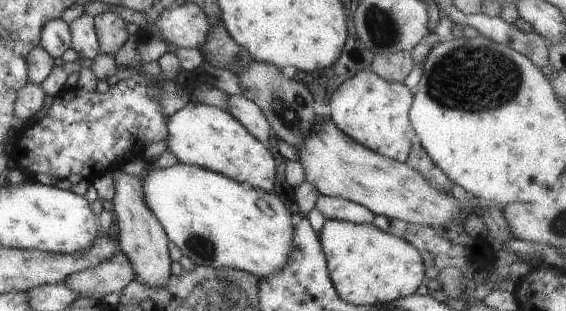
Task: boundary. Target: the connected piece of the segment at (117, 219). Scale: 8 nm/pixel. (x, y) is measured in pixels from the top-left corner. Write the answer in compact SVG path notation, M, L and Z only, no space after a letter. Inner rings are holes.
M122 169L112 170L112 174L115 187L112 199L113 229L119 241L119 251L128 258L134 280L153 288L164 287L171 274L171 260L166 248L169 239L141 198L142 176L127 175Z

